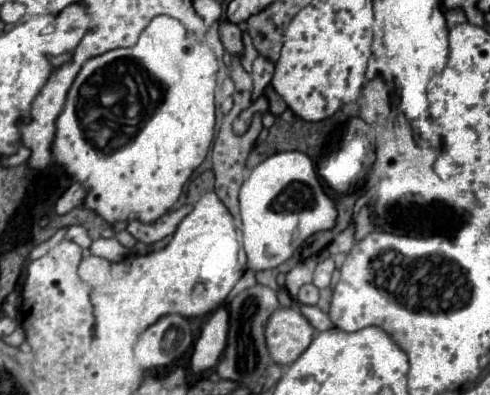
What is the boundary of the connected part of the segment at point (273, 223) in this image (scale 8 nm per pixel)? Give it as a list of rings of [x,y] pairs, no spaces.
[[[284,151],[254,167],[240,187],[240,215],[244,233],[246,265],[252,271],[274,269],[288,261],[294,251],[314,233],[332,229],[336,221],[334,201],[324,193],[314,163],[302,151]]]

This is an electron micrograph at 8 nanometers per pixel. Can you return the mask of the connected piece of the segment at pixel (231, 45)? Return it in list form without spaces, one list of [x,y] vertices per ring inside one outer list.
[[[220,21],[220,39],[222,39],[222,45],[226,47],[226,51],[232,57],[242,57],[244,41],[242,41],[242,31],[240,31],[238,25]]]

